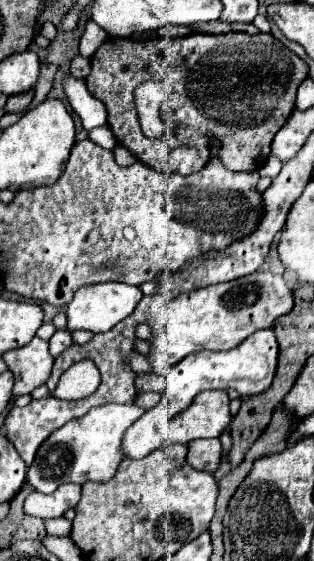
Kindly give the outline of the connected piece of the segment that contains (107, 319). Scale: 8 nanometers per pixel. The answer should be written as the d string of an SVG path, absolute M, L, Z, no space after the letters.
M98 283L98 285L80 287L74 293L72 303L66 307L68 331L76 331L76 329L86 329L90 333L110 331L116 323L124 321L136 309L140 299L142 299L140 287L134 287L128 283Z

